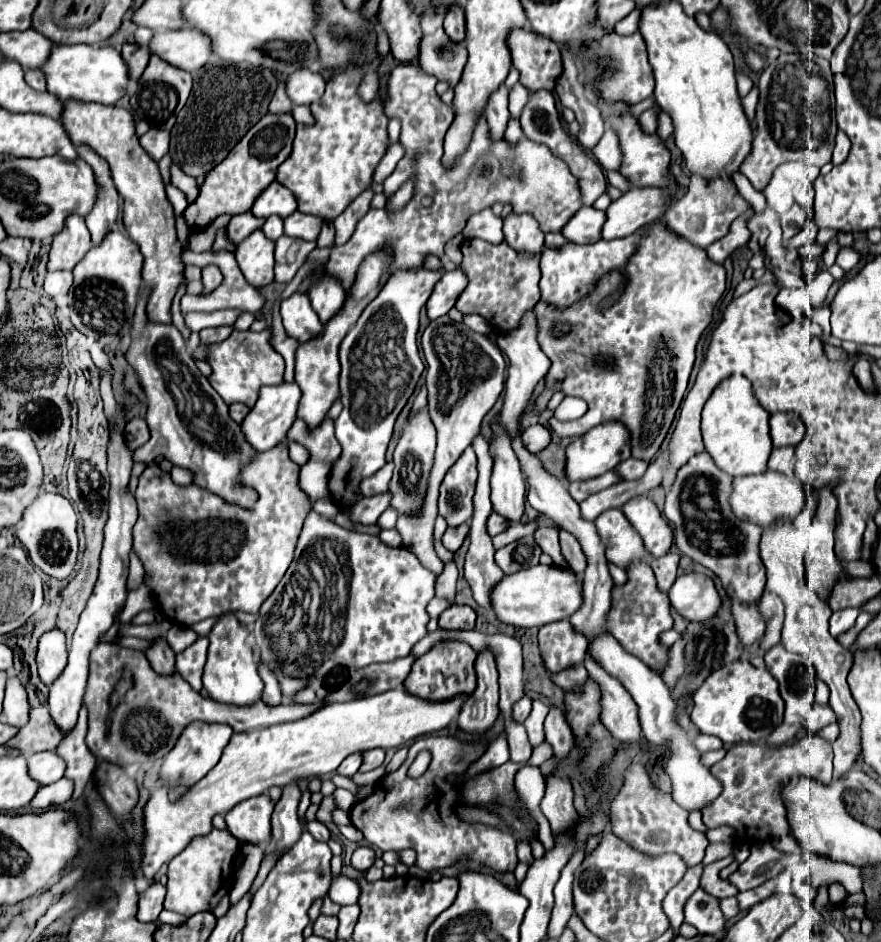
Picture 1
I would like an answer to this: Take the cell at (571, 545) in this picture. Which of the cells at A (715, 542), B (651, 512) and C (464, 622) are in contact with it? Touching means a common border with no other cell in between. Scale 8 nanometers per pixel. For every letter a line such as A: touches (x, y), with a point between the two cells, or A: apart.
A: apart
B: apart
C: apart

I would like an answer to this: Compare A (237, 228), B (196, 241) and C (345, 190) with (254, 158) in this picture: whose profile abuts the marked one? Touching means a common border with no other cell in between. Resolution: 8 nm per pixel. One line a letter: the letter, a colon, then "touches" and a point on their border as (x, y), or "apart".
A: touches (241, 212)
B: touches (212, 221)
C: touches (290, 153)

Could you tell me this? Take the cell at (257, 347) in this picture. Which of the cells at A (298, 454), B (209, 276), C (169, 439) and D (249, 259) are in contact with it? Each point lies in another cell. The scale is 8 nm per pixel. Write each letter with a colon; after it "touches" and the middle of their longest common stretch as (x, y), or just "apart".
A: apart
B: apart
C: touches (217, 392)
D: apart

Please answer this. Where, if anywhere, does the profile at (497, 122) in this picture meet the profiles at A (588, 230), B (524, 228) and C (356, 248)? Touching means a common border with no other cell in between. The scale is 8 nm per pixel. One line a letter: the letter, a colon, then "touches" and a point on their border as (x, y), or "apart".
A: apart
B: apart
C: touches (488, 129)

